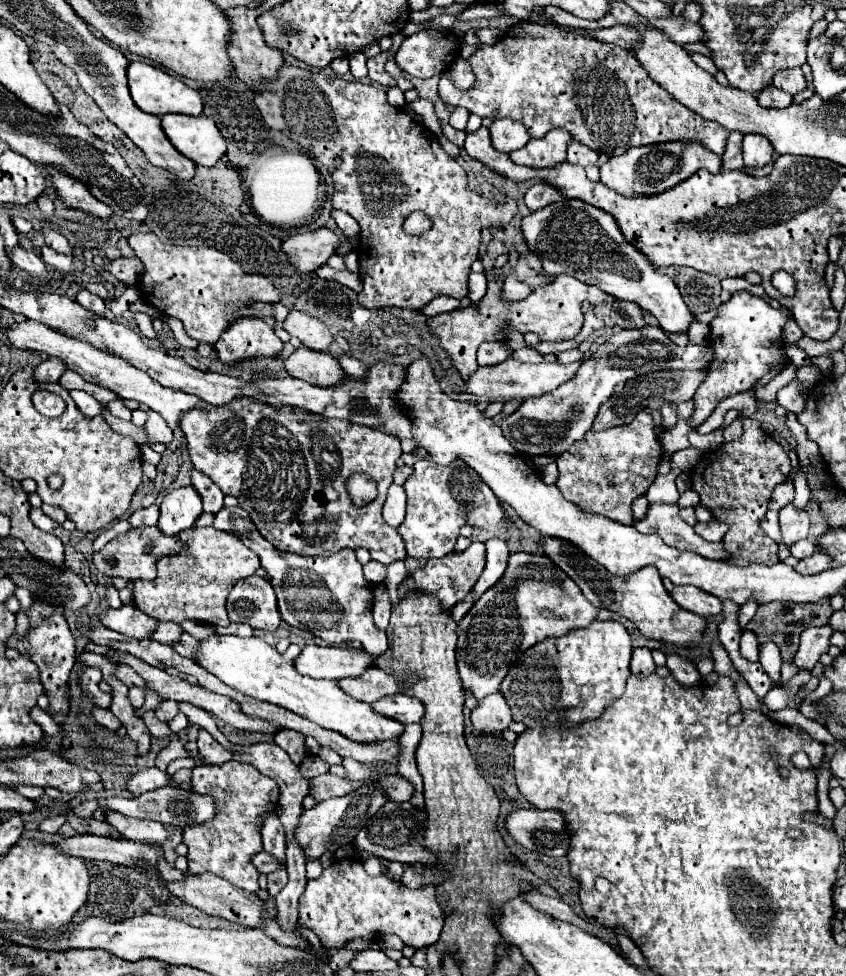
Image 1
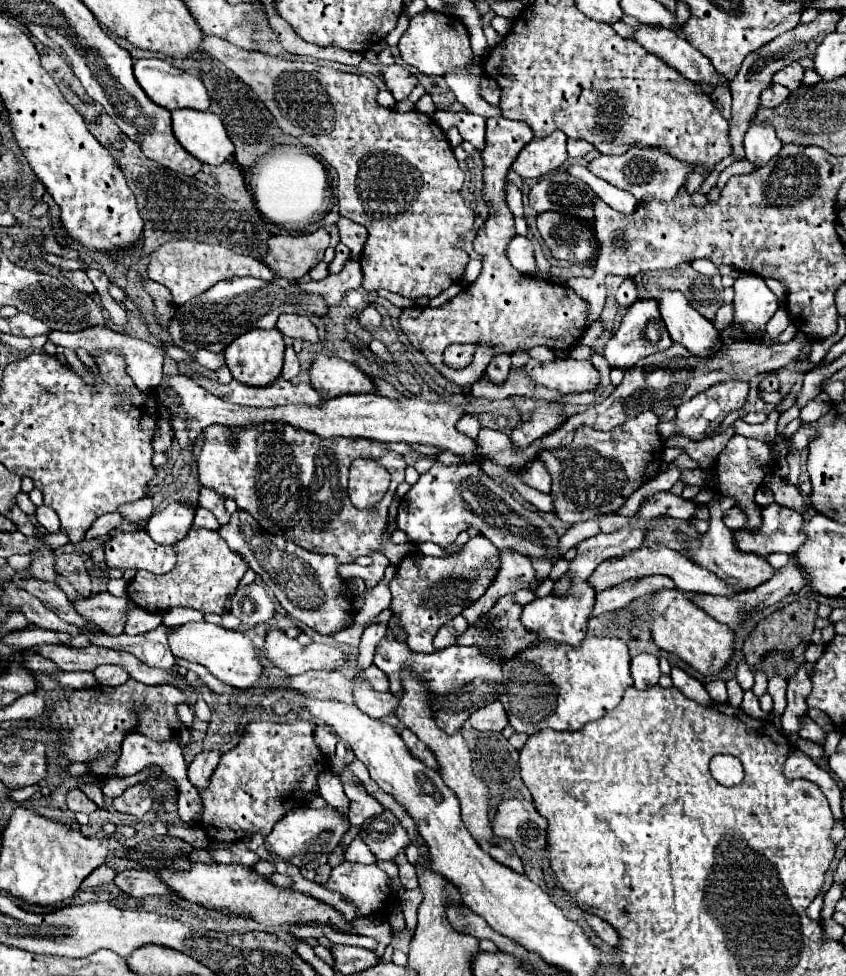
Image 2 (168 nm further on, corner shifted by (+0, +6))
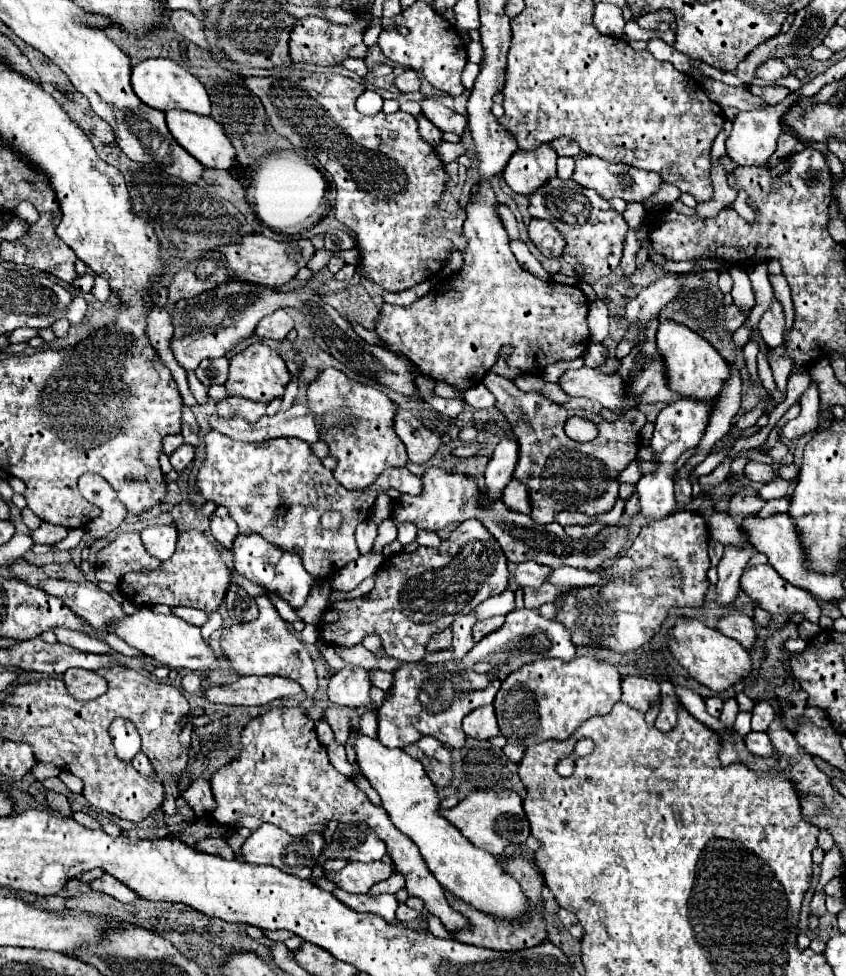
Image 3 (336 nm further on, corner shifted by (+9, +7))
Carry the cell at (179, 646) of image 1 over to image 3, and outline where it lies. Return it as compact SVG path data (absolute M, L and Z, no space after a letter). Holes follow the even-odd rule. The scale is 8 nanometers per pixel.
M56 627L54 635L56 635L58 643L70 645L70 647L82 651L82 653L110 653L112 651L106 643L102 643L98 639L92 639L92 637L84 635L84 633L80 633L80 631L70 631L70 629Z

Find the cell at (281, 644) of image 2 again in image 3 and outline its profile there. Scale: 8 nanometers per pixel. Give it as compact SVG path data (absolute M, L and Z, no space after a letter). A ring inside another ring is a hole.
M260 595L256 599L258 599L260 617L254 623L232 625L228 629L222 629L222 637L220 637L222 655L230 661L232 671L240 677L246 677L246 675L278 675L278 677L298 681L302 685L302 689L308 693L308 697L301 703L301 707L308 713L313 705L312 695L318 689L318 679L316 679L312 657L308 655L304 643L292 631L286 629L286 623L278 615L272 601L264 595Z

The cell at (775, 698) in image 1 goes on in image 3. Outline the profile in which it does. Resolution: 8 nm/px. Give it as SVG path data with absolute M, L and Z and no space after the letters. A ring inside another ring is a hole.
M738 713L736 723L734 723L734 729L736 729L742 737L746 737L746 735L750 733L750 713Z

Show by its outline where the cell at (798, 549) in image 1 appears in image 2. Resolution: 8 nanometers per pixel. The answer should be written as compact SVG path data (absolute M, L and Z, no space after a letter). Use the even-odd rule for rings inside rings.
M769 504L763 508L761 516L763 524L755 534L751 534L745 528L735 530L735 542L743 552L793 554L801 548L801 544L805 542L801 514L777 504Z

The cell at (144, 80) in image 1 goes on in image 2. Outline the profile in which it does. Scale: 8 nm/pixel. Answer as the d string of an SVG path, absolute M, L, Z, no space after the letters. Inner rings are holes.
M141 58L133 62L133 72L135 78L139 82L139 86L143 88L143 92L159 106L167 108L167 110L177 110L177 108L193 108L193 110L207 110L209 108L209 94L203 86L203 82L197 76L185 74L177 68L171 68L167 62L163 60L155 60L155 58Z

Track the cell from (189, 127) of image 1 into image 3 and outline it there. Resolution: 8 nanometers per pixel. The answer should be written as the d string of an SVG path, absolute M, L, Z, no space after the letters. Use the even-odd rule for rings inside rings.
M168 111L166 123L172 137L204 167L232 169L236 149L212 117L188 111Z

